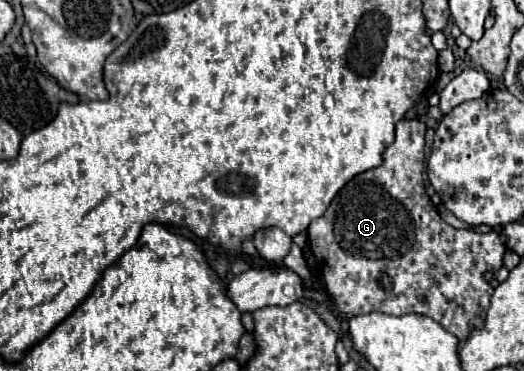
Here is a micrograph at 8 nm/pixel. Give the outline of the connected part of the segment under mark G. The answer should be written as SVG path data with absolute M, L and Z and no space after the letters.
M402 118L396 124L396 140L394 140L394 144L388 146L384 150L384 154L382 154L384 156L384 164L378 166L378 168L372 168L368 172L362 172L362 174L354 176L334 196L332 204L328 206L328 210L310 224L310 228L308 228L308 244L310 244L310 250L314 252L314 258L318 262L320 272L322 272L322 278L324 278L328 294L332 296L332 300L338 304L340 312L346 318L352 318L352 316L358 316L358 314L370 314L370 312L384 312L384 314L394 314L394 316L404 316L404 314L412 314L412 312L414 314L424 314L424 316L430 316L432 320L436 320L448 332L452 332L464 344L468 340L468 336L470 336L470 324L472 324L472 330L484 326L484 318L486 318L484 312L488 310L490 296L494 292L492 286L484 280L484 274L502 268L502 258L504 258L506 246L502 244L502 240L500 240L500 236L496 232L478 234L474 230L456 230L456 228L452 228L450 224L446 224L440 218L440 214L436 212L432 200L428 198L428 194L424 190L424 134L426 134L426 124L424 122L420 122L416 118L412 118L412 120Z

